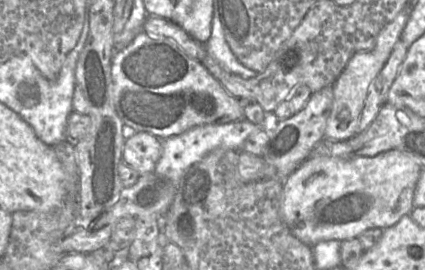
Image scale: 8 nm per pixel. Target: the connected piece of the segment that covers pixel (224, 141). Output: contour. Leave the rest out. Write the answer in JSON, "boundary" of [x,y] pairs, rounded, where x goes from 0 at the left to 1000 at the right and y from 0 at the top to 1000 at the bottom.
{"boundary":[[[624,415],[619,463],[598,459],[581,441],[527,459],[482,459],[454,470],[421,500],[409,500],[381,519],[381,574],[374,585],[365,644],[398,667],[414,696],[426,670],[435,633],[456,604],[471,596],[482,574],[511,548],[569,559],[579,511],[616,478],[633,478],[631,419]]]}

